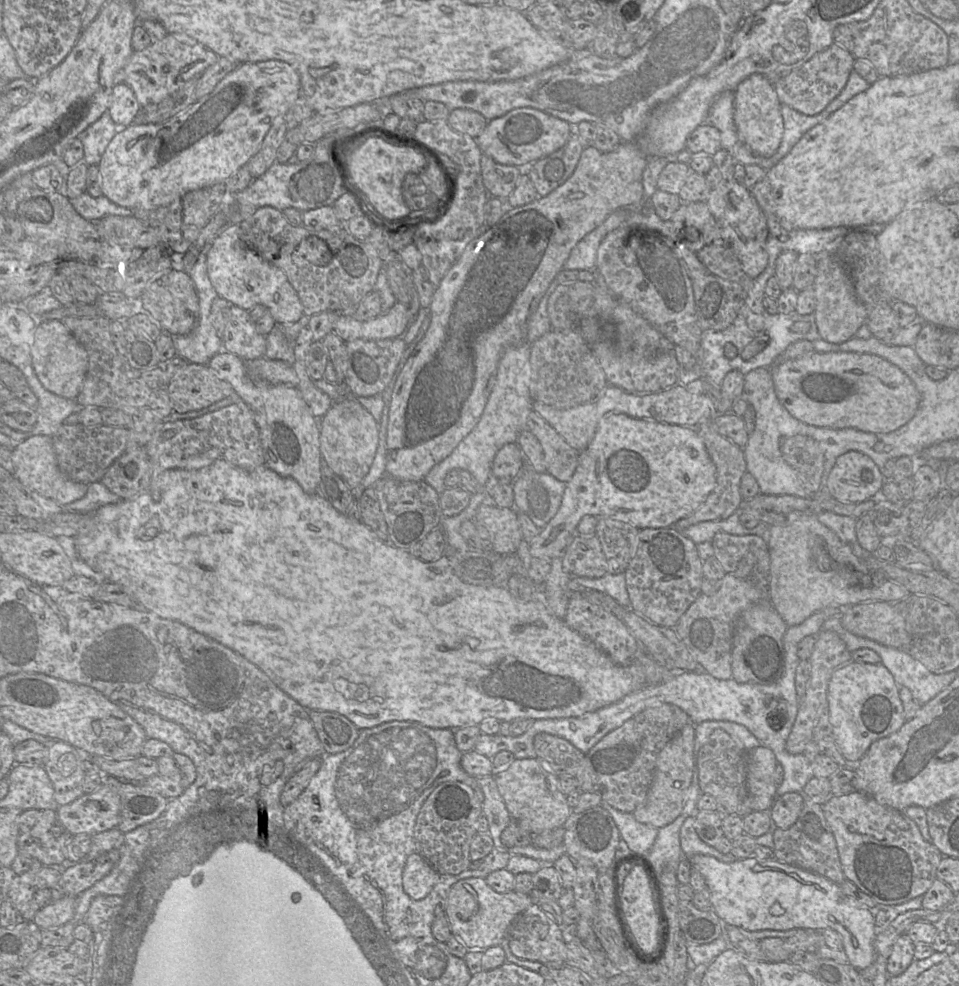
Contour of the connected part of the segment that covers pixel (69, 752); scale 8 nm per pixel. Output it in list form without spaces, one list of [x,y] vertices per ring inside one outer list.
[[[54,741],[48,745],[47,760],[43,765],[53,787],[58,806],[70,804],[84,794],[84,759],[69,743]]]

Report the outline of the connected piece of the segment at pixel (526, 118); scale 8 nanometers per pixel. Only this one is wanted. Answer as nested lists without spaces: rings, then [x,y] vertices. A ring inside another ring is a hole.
[[[516,108],[488,122],[482,133],[475,138],[484,155],[499,164],[519,167],[526,175],[530,165],[562,148],[569,140],[574,126],[538,109]]]

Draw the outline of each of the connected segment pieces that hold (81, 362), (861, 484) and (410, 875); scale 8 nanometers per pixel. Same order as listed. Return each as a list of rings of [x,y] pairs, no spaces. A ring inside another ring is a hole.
[[[43,320],[37,325],[31,357],[34,371],[44,388],[64,398],[77,398],[87,372],[88,354],[62,321]]]
[[[849,451],[836,459],[825,487],[842,503],[861,503],[879,497],[885,482],[880,468],[869,456]]]
[[[419,853],[408,856],[402,874],[404,891],[414,900],[426,897],[440,874]]]

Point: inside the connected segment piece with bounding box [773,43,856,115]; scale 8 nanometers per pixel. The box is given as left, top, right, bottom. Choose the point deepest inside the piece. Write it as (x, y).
(809, 88)

